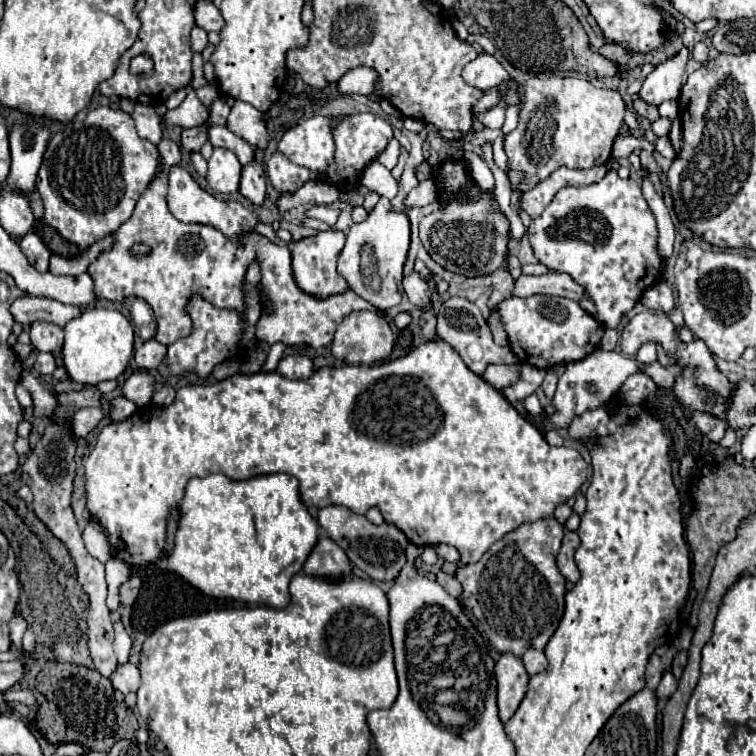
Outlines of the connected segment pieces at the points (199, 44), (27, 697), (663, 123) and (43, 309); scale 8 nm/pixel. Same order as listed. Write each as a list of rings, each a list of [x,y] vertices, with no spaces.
[[[195,24],[193,30],[191,30],[191,50],[203,52],[205,46],[207,46],[207,32]]]
[[[7,690],[3,692],[3,698],[5,702],[23,702],[27,706],[35,704],[35,696],[29,690]]]
[[[657,118],[651,122],[651,130],[655,136],[667,136],[671,132],[671,120],[669,118]]]
[[[21,296],[11,304],[11,314],[13,318],[23,324],[29,326],[29,322],[33,322],[33,318],[41,318],[45,322],[53,322],[57,326],[65,326],[69,320],[77,318],[81,314],[81,308],[71,306],[71,304],[63,304],[51,298],[43,298],[43,296]]]

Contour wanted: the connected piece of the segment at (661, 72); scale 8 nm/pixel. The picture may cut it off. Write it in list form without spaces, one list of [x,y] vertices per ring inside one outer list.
[[[681,48],[675,56],[657,64],[655,70],[645,78],[639,96],[655,106],[659,106],[665,100],[677,100],[683,86],[687,58],[689,58],[689,48]]]

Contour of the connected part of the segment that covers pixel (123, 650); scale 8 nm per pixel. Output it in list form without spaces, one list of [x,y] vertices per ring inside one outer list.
[[[111,612],[111,622],[113,622],[113,630],[115,630],[115,654],[117,654],[117,660],[119,664],[125,664],[129,660],[129,650],[131,650],[131,638],[129,634],[125,632],[123,628],[123,622],[121,622],[121,614],[119,612]]]

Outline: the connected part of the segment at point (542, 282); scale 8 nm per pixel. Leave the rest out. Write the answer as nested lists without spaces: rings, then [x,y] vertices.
[[[549,272],[543,276],[519,276],[513,296],[531,296],[531,294],[549,294],[549,296],[563,296],[575,302],[581,302],[585,296],[585,288],[577,284],[565,272]]]

